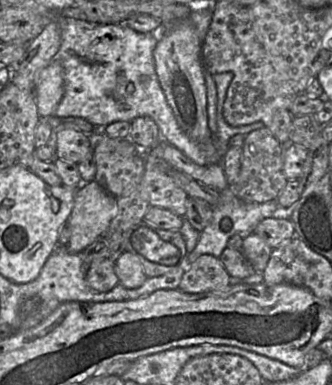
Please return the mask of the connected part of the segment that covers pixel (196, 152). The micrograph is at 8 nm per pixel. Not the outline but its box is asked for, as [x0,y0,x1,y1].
[54,17,265,165]

